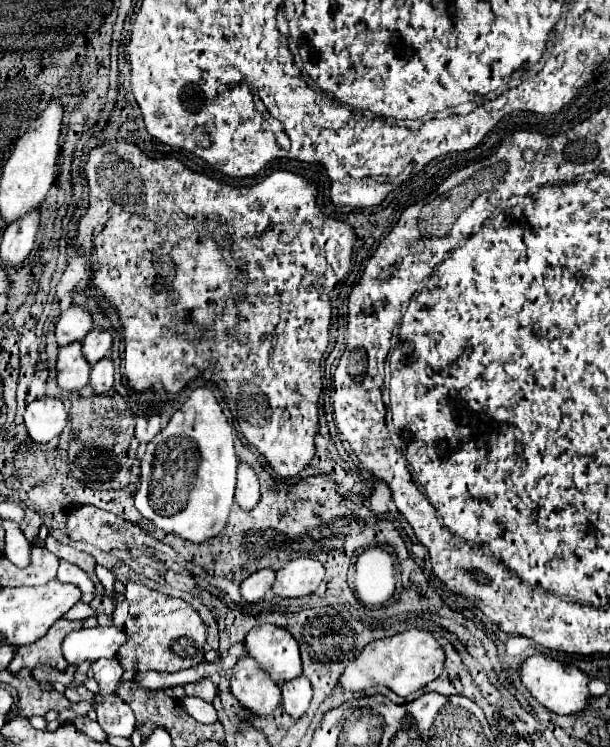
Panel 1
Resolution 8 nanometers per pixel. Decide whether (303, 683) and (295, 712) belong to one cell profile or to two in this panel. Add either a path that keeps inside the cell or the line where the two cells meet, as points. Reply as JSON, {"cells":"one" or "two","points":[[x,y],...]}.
{"cells":"one","points":[[300,698]]}

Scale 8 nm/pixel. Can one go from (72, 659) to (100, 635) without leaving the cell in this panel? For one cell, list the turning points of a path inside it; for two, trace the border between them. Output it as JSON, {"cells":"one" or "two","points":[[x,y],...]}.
{"cells":"one","points":[[83,646]]}

